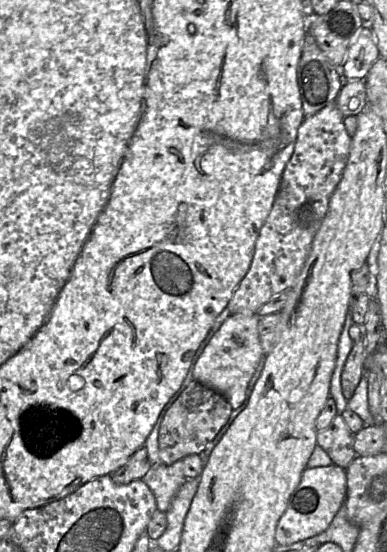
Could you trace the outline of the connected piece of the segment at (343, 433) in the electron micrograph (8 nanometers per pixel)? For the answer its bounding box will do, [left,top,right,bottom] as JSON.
[317,415,357,469]

